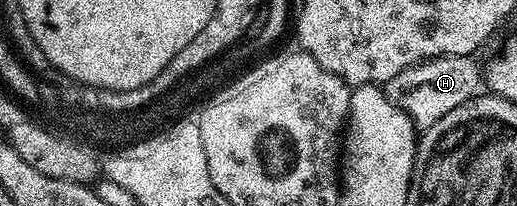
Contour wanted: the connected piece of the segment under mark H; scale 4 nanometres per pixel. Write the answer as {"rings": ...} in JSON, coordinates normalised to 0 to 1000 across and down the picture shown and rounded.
{"rings":[[[899,262],[809,301],[743,403],[747,461],[801,587],[810,636],[826,631],[851,563],[867,563],[874,524],[890,524],[890,505],[925,471],[936,417],[936,340],[917,296],[911,267]]]}

